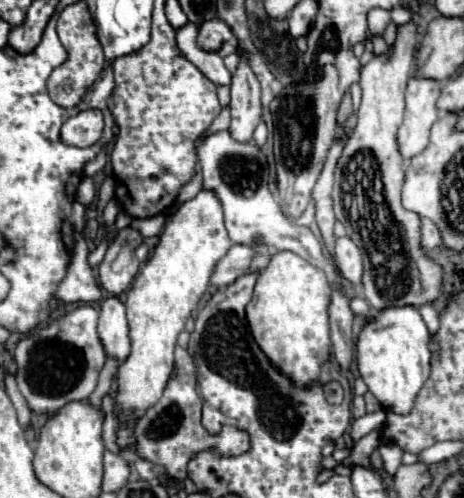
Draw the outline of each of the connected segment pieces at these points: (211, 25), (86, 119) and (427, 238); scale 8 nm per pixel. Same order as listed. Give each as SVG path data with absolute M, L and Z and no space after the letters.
M210 20L210 22L204 22L198 30L198 48L206 50L206 52L218 52L220 46L224 42L230 42L234 36L232 36L232 30L228 28L228 24L224 24L222 20Z
M84 110L66 120L66 124L62 126L62 142L78 148L88 148L100 140L102 130L104 130L102 112Z
M422 218L422 226L420 226L420 234L422 234L422 250L432 250L440 246L440 236L438 236L438 228L434 228L434 222Z

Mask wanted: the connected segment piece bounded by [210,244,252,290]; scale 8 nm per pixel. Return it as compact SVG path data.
M234 244L228 250L228 254L216 264L216 268L214 268L212 276L210 276L210 286L214 290L218 290L222 286L228 286L238 276L248 272L250 260L252 260L252 248L244 246L244 244Z

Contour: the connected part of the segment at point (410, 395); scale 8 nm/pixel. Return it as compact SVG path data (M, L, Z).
M414 306L384 308L364 322L356 342L356 364L368 390L384 408L406 414L414 406L414 400L430 374L428 338L430 332Z

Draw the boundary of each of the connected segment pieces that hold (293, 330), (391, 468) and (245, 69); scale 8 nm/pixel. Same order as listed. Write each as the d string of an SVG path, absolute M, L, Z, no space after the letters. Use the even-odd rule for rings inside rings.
M276 252L260 274L254 296L246 306L246 318L254 340L298 386L318 380L320 364L330 358L326 304L330 304L330 284L326 274L294 252Z
M382 442L378 446L378 450L380 450L382 462L384 462L384 470L388 472L388 476L394 476L398 466L400 466L400 460L402 460L402 450L398 446L392 446L392 444L386 444L386 442Z
M238 50L238 54L240 54L240 66L238 66L236 74L232 76L232 84L230 84L232 124L230 124L228 132L236 142L248 144L252 140L252 134L262 116L260 84L258 84L254 72L250 70L244 54L240 50Z

